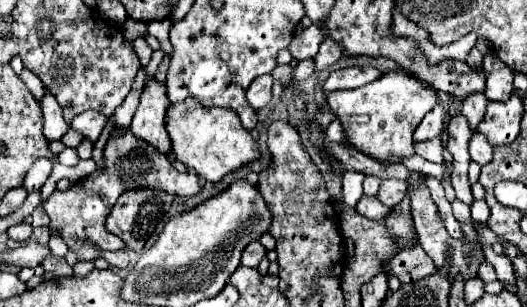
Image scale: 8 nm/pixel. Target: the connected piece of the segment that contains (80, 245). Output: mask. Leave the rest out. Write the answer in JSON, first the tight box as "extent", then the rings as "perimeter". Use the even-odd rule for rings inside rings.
{"extent":[43,128,203,260],"perimeter":[[[121,128],[121,132],[113,132],[111,138],[107,140],[107,146],[103,150],[103,166],[97,168],[91,176],[81,178],[75,182],[71,188],[65,192],[55,190],[51,198],[43,204],[45,212],[51,218],[49,228],[59,230],[63,240],[71,250],[77,252],[79,260],[95,260],[99,258],[97,248],[101,250],[121,250],[125,248],[125,242],[115,238],[111,232],[105,228],[107,214],[111,212],[113,204],[125,190],[139,190],[139,188],[151,188],[151,190],[163,190],[173,196],[189,198],[195,194],[201,194],[203,186],[201,180],[195,172],[177,172],[173,168],[171,154],[161,154],[157,148],[147,144],[145,140],[133,136],[129,128]],[[79,240],[79,242],[75,242]],[[85,240],[93,240],[97,244],[89,246]]]}

